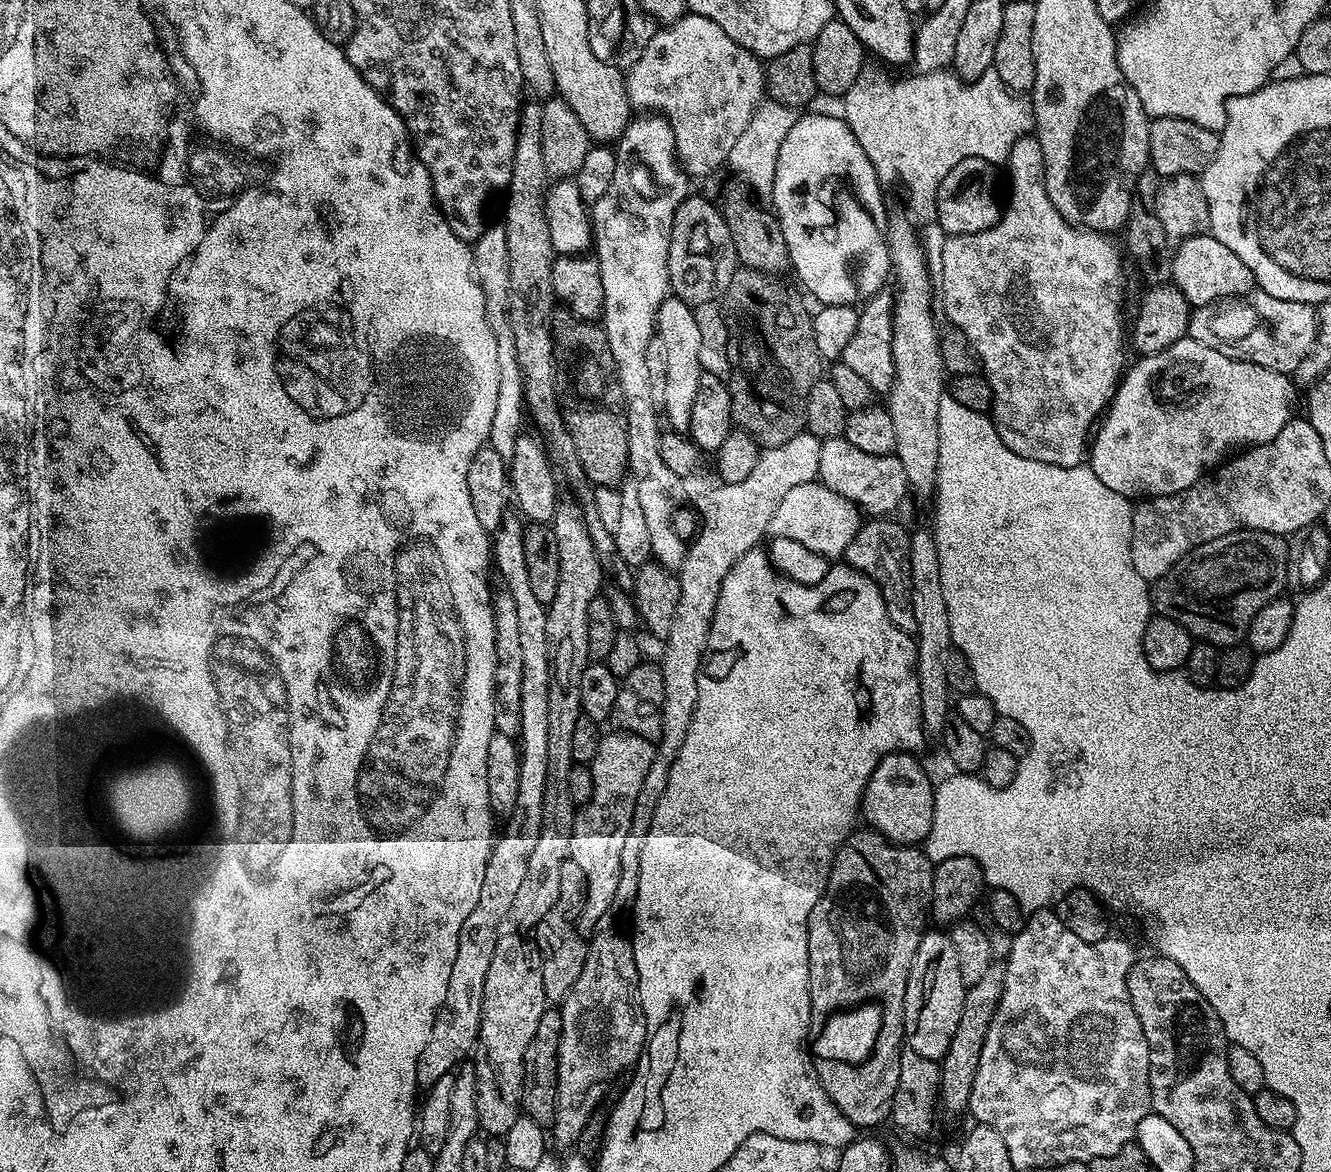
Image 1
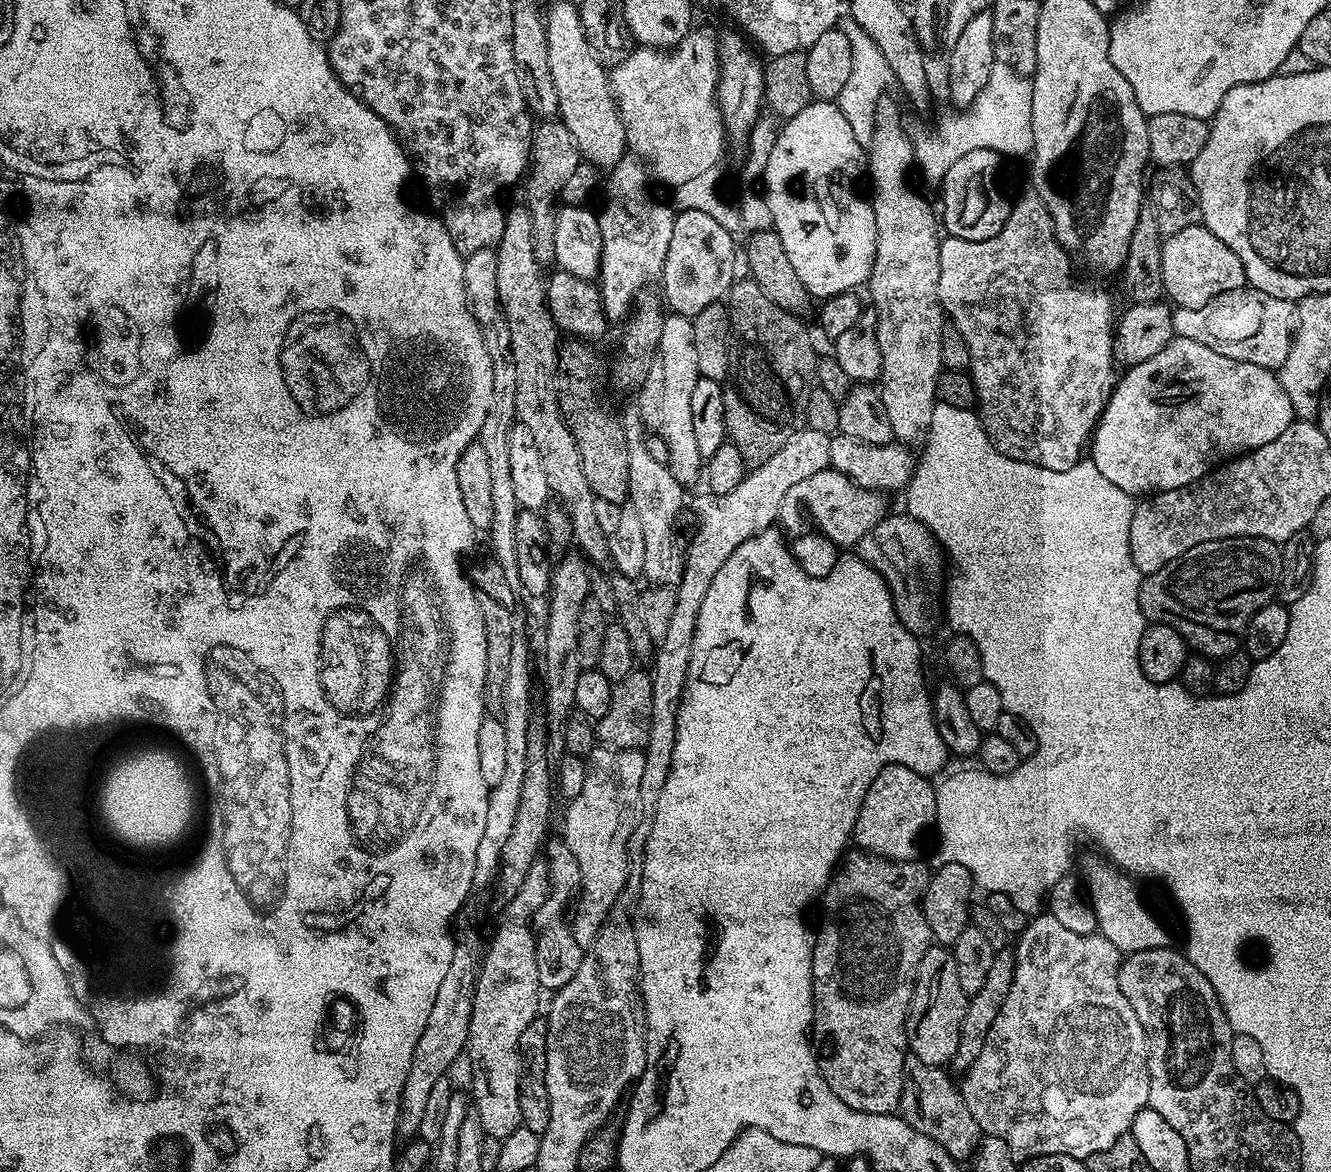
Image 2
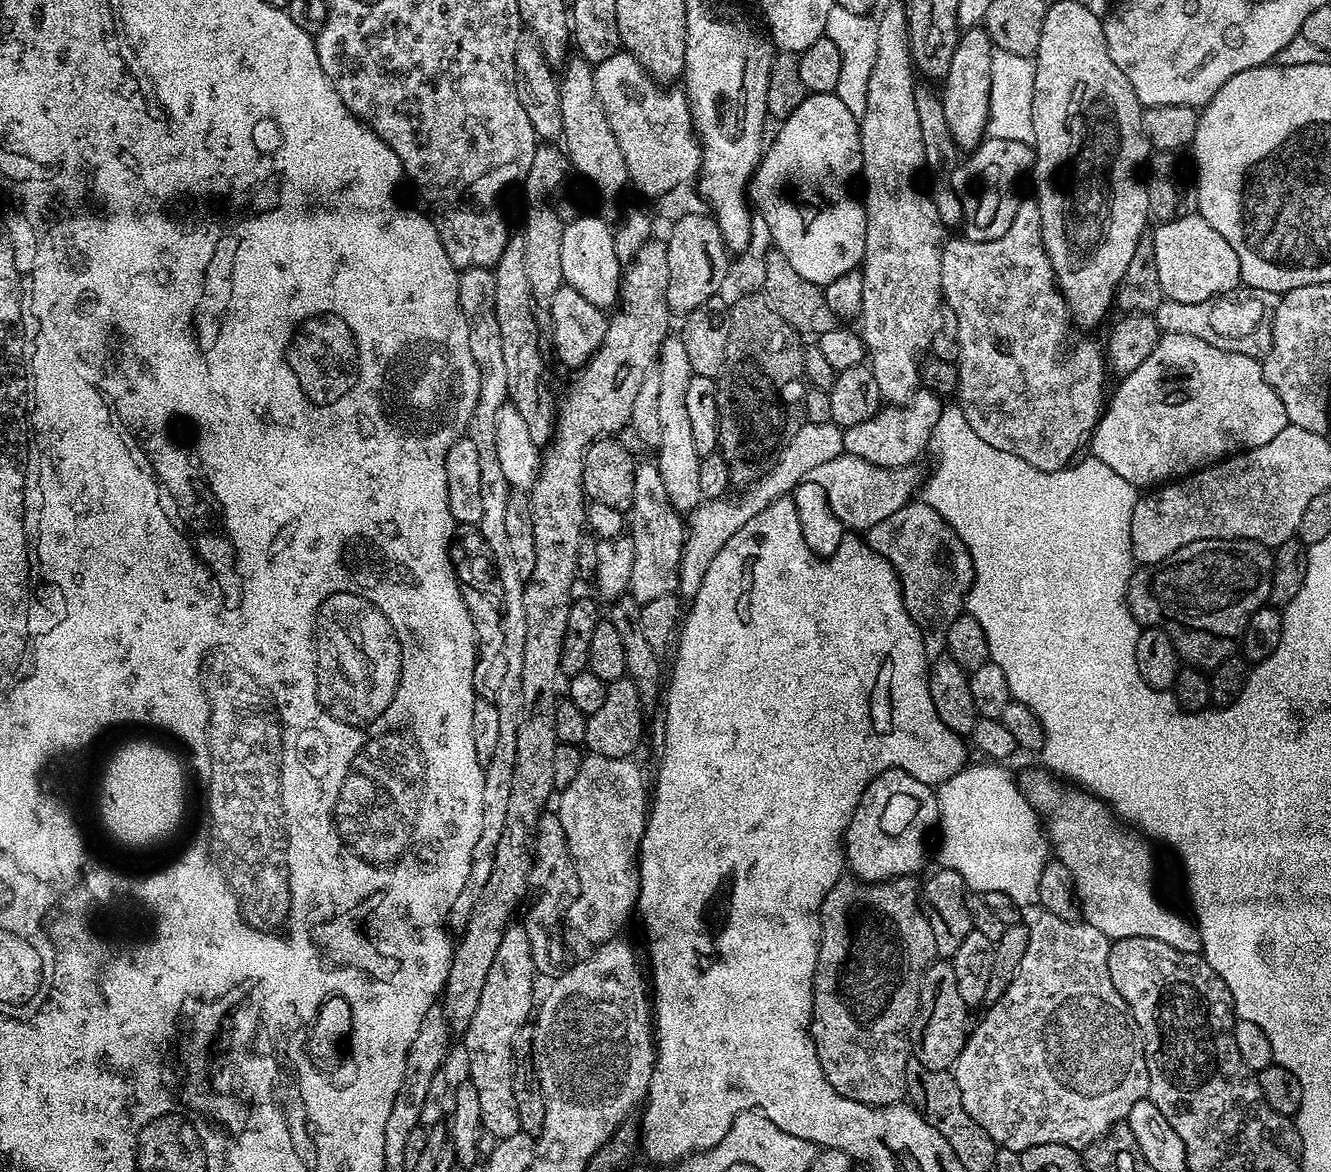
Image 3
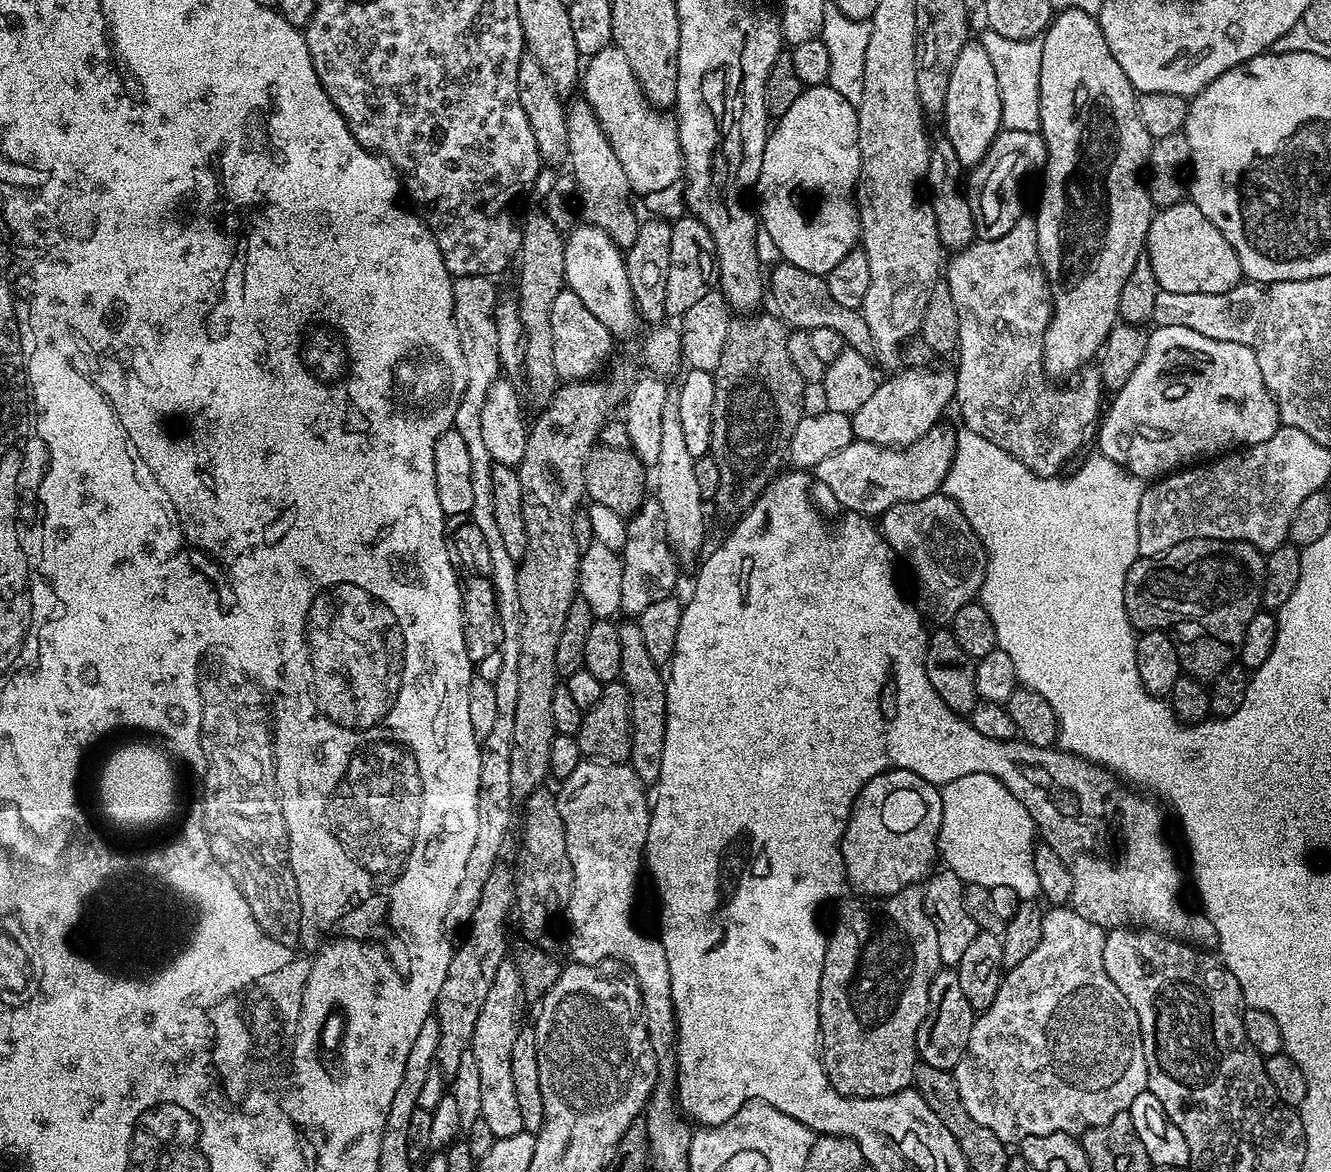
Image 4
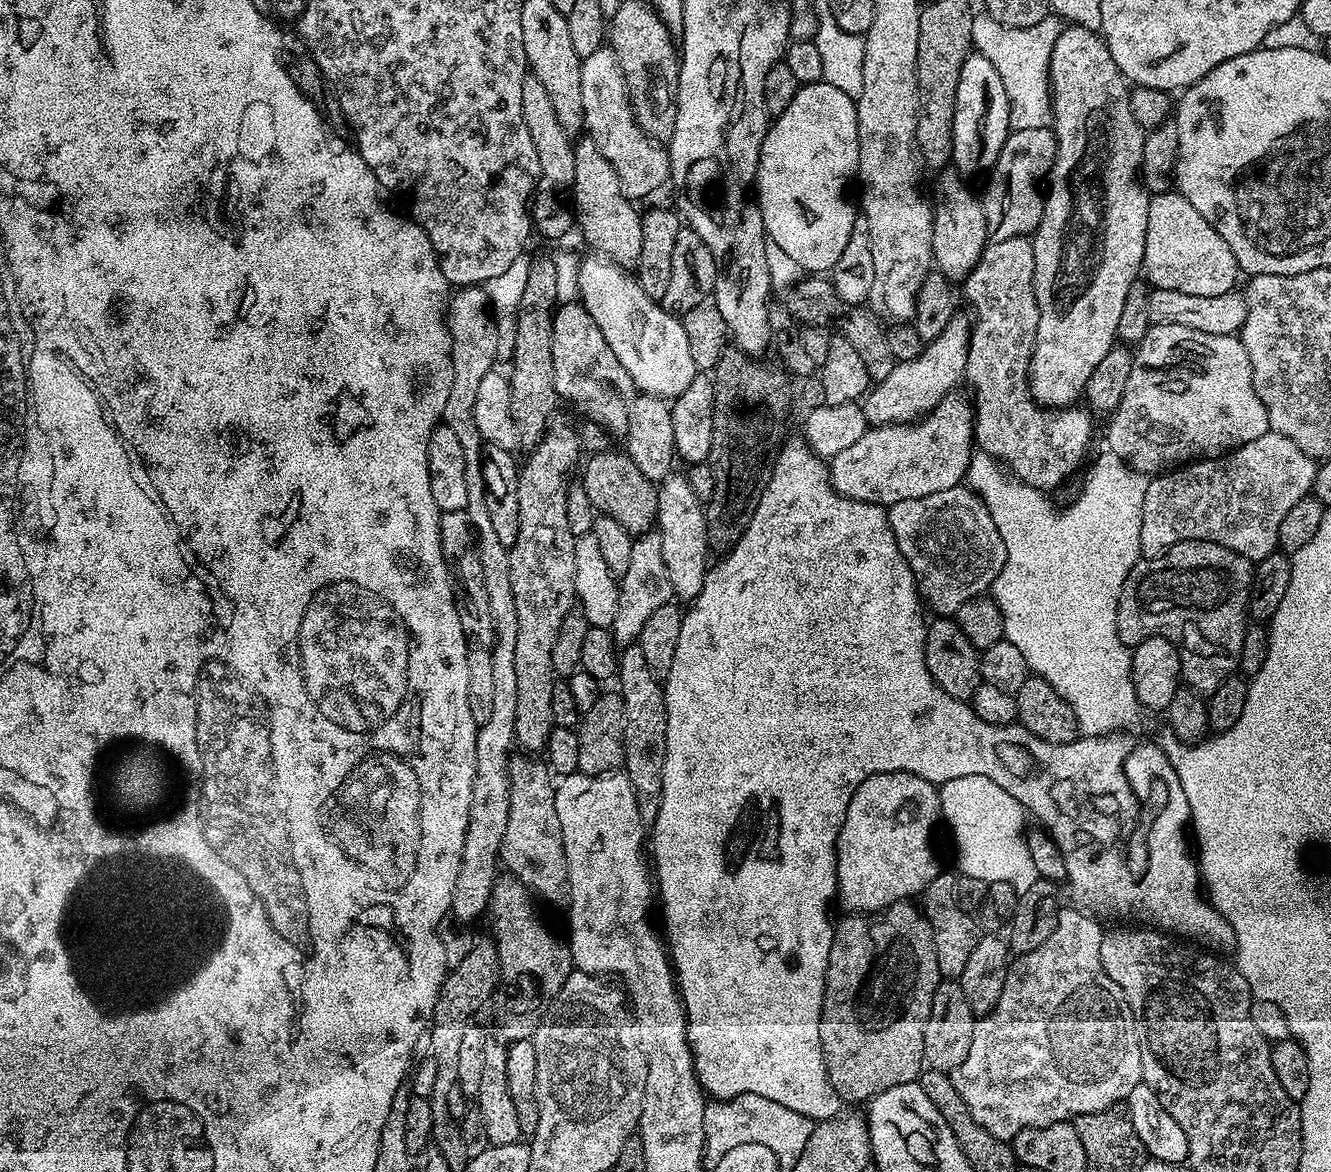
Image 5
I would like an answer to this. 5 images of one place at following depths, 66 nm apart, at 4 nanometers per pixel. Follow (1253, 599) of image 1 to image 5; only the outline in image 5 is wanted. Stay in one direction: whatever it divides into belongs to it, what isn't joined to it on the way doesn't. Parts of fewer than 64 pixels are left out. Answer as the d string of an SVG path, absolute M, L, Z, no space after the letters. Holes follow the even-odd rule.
M1183 540L1170 546L1153 560L1141 558L1129 570L1120 591L1116 619L1118 638L1123 644L1131 645L1135 632L1165 636L1173 644L1182 645L1182 664L1186 669L1187 687L1197 690L1217 688L1221 680L1233 675L1240 667L1242 638L1244 631L1250 626L1253 579L1253 561L1242 558L1242 554L1226 546L1218 546L1218 542L1209 540Z

